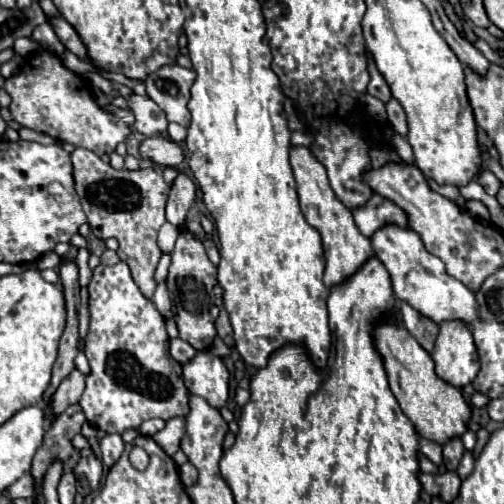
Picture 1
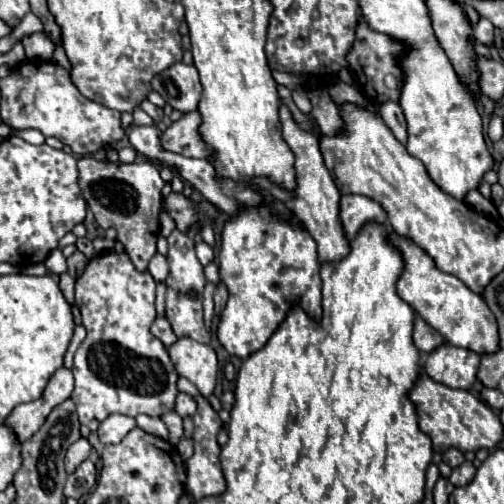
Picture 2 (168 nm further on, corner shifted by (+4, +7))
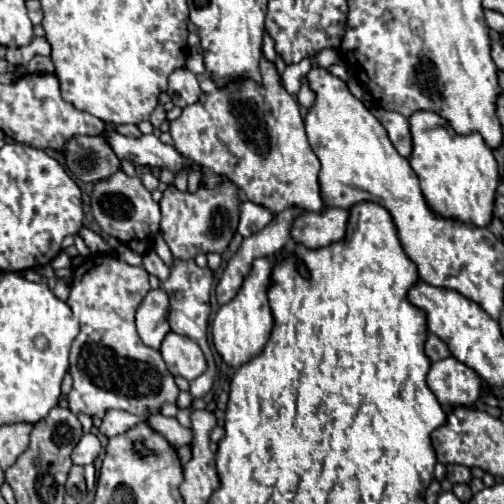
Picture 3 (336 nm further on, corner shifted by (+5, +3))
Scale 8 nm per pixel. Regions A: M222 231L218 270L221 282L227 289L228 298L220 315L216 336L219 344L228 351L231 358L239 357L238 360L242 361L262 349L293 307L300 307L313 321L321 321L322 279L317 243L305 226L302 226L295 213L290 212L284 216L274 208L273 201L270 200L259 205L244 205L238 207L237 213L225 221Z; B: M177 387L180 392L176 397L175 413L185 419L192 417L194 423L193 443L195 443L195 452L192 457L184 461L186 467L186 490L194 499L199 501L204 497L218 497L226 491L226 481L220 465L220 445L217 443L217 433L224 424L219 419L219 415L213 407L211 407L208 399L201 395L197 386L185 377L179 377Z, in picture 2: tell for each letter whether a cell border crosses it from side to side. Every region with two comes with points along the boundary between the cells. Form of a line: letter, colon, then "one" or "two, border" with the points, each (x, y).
A: one
B: two, border (180, 394), (186, 393), (193, 399), (196, 409), (192, 416)

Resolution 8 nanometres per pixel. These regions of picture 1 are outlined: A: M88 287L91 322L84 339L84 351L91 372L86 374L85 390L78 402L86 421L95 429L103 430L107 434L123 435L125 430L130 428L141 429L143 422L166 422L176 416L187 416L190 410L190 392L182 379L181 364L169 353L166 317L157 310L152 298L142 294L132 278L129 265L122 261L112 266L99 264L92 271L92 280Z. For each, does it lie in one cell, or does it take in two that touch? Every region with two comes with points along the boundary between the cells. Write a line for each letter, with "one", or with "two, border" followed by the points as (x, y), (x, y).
A: one

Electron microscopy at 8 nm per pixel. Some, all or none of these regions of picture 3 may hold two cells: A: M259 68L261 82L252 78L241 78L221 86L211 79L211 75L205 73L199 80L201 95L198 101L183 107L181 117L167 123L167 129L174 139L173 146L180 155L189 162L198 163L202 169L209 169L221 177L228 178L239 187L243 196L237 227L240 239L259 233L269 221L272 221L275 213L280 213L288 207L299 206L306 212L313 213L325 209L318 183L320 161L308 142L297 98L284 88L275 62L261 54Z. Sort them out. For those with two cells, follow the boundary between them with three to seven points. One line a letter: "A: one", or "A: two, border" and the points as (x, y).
A: two, border (243, 198), (255, 204), (261, 204), (273, 214)

